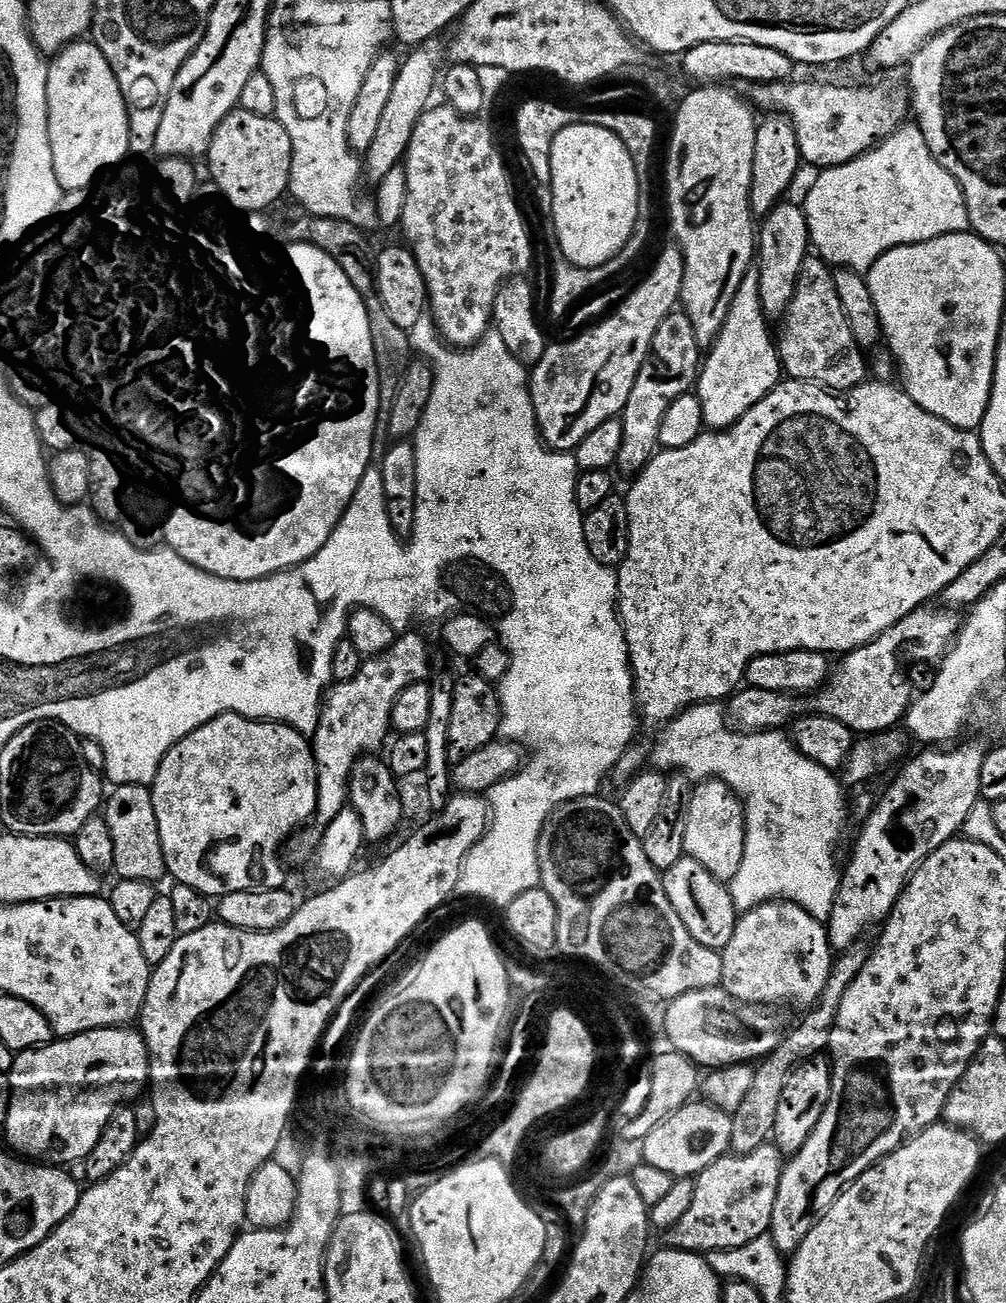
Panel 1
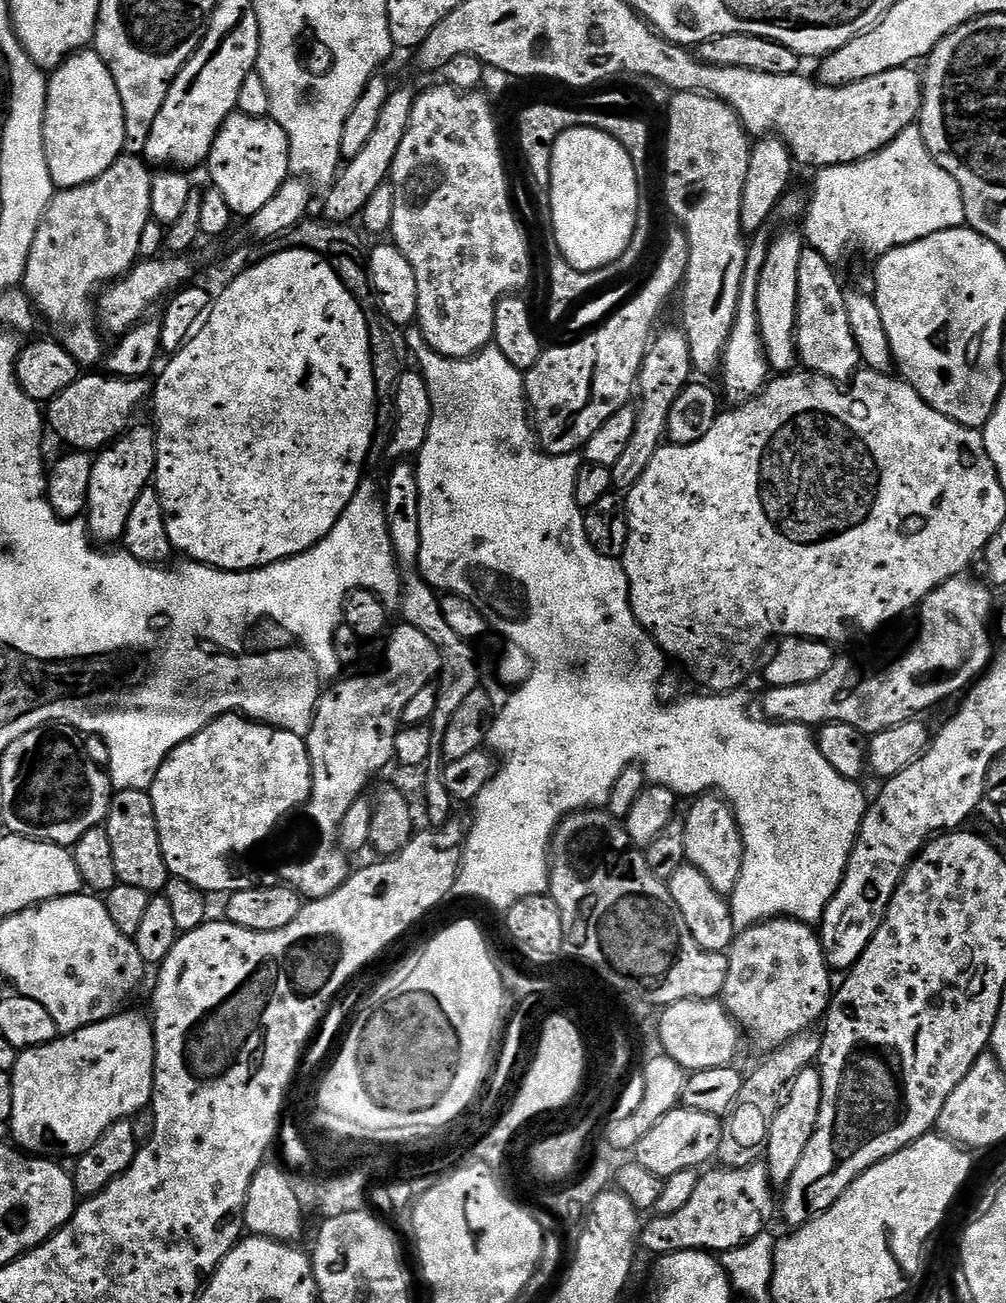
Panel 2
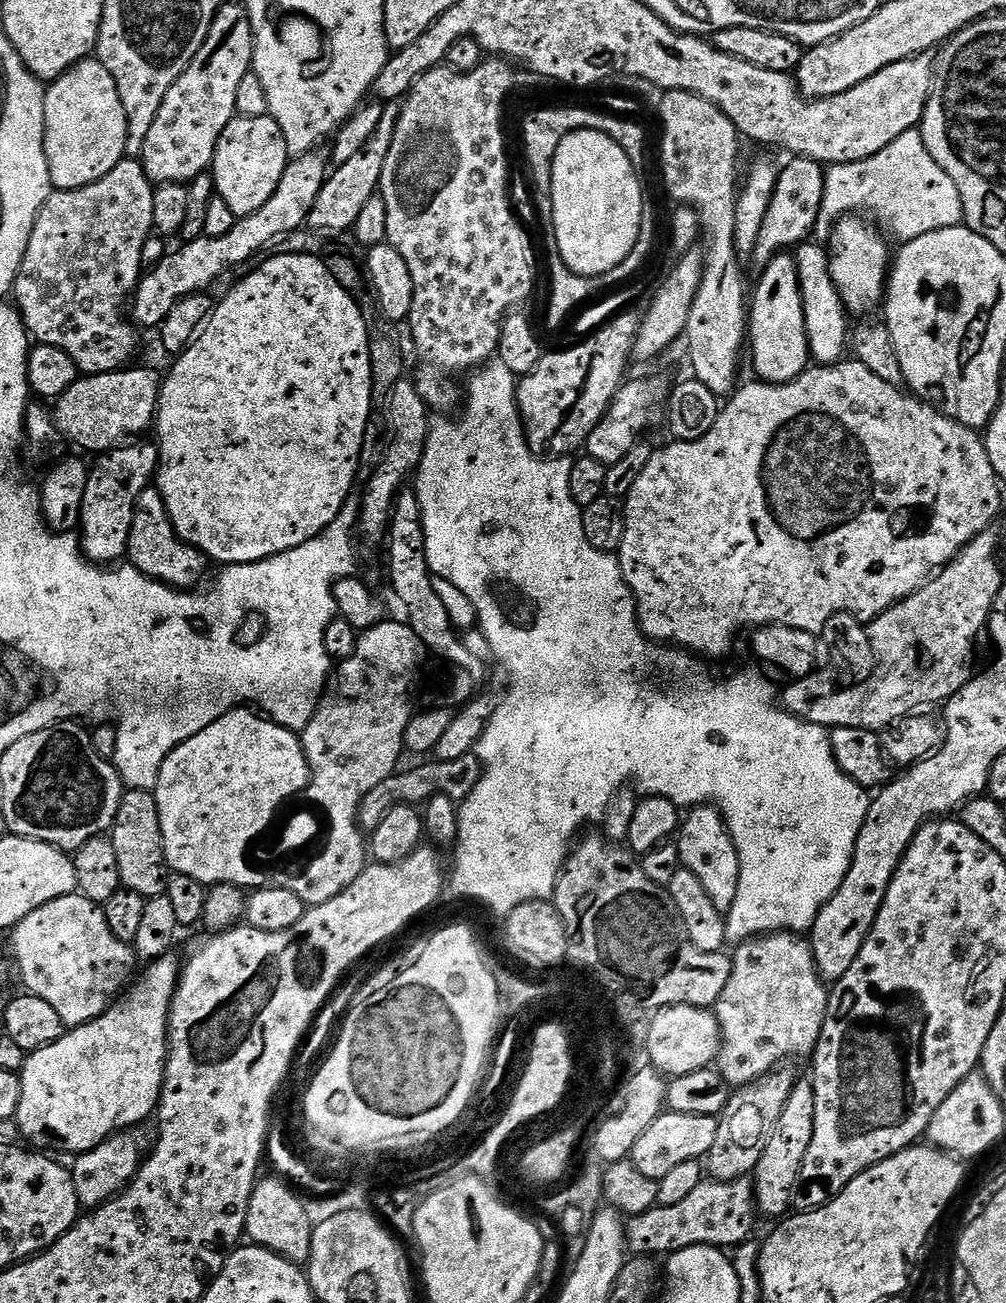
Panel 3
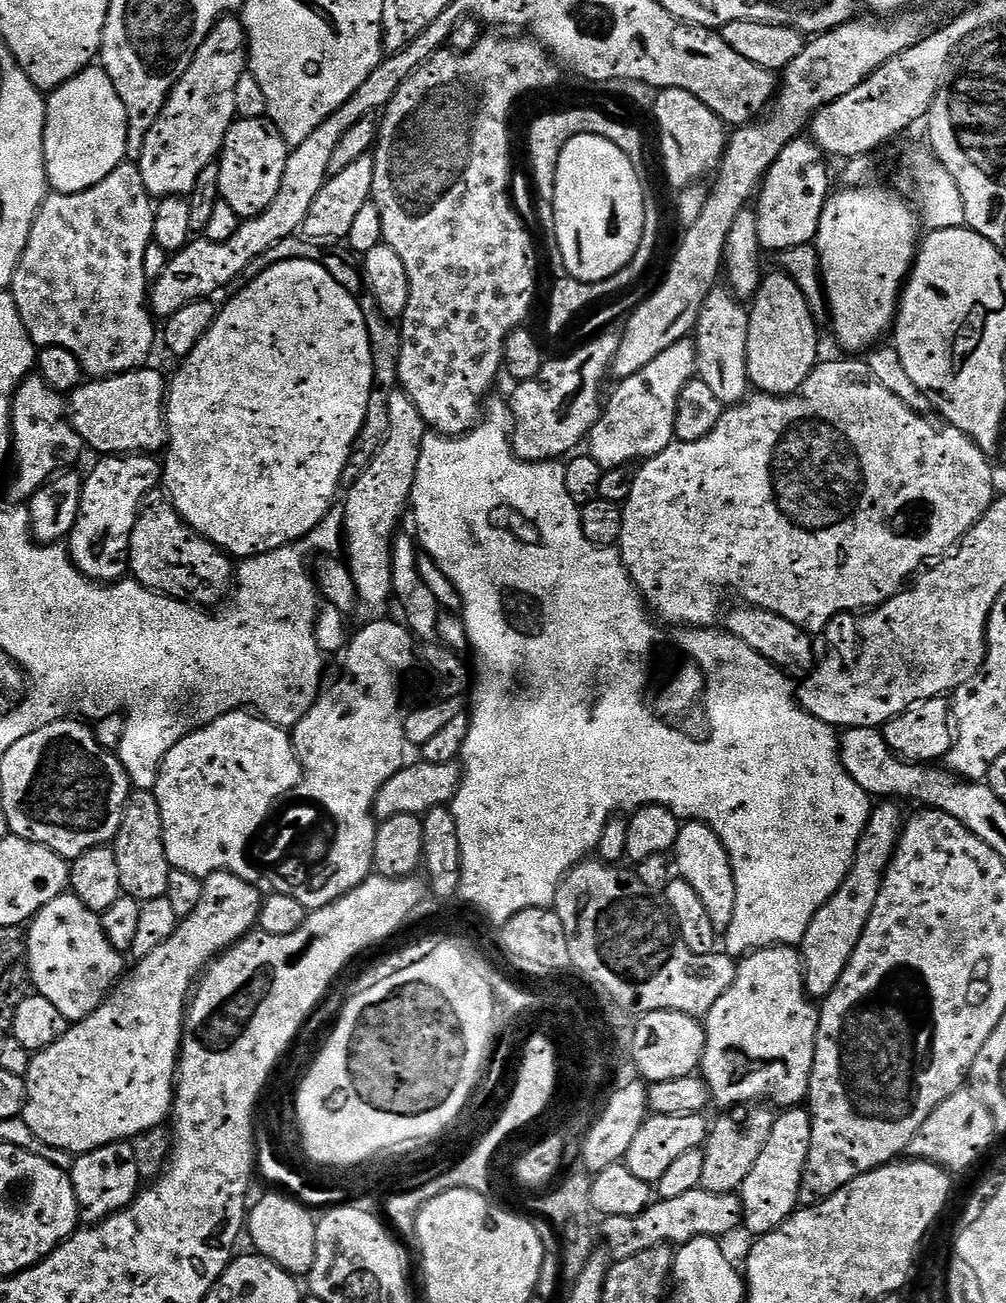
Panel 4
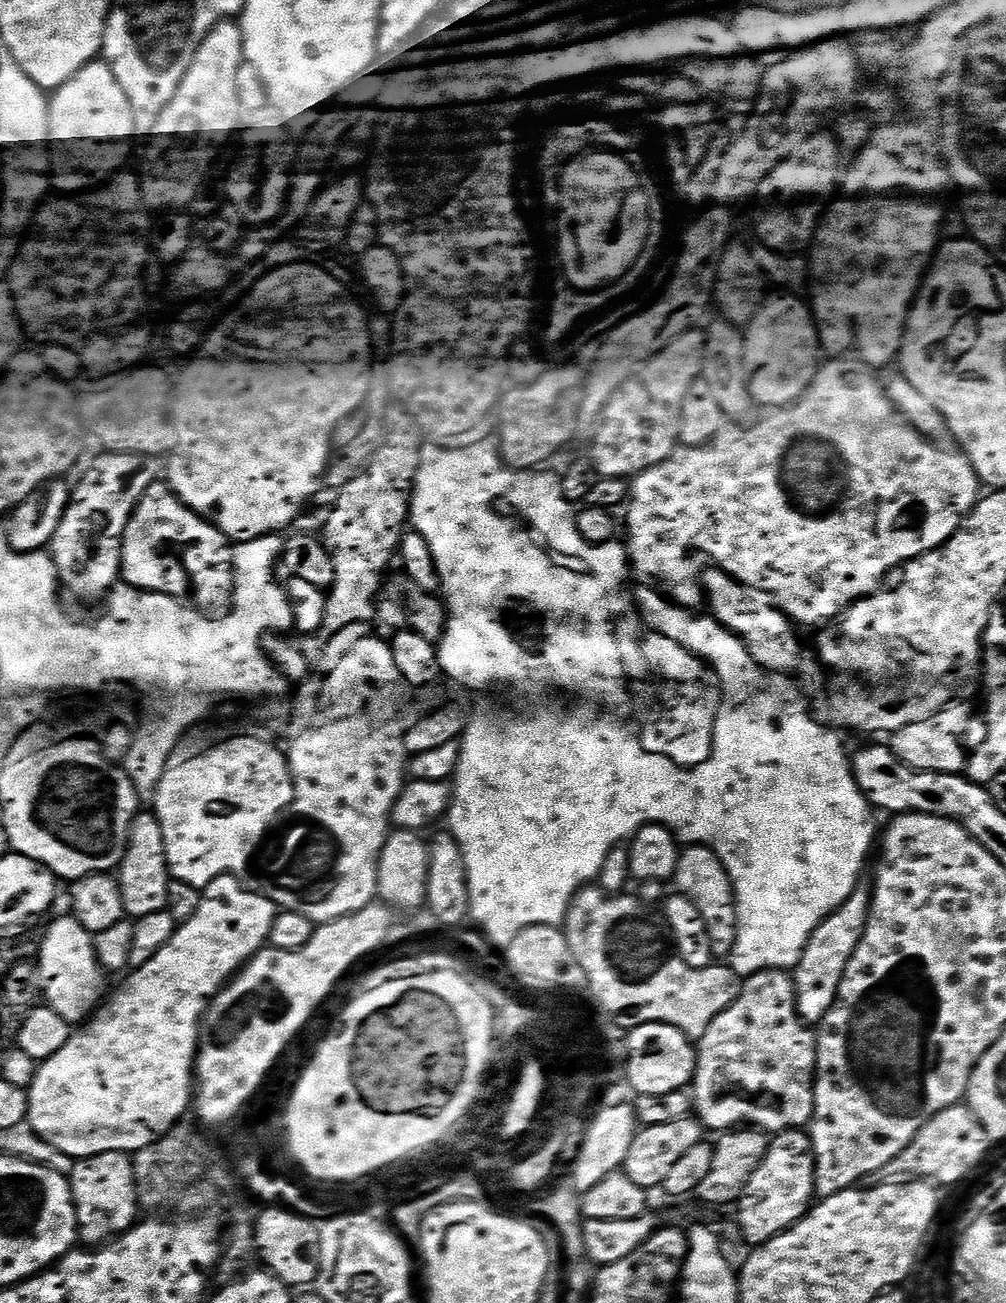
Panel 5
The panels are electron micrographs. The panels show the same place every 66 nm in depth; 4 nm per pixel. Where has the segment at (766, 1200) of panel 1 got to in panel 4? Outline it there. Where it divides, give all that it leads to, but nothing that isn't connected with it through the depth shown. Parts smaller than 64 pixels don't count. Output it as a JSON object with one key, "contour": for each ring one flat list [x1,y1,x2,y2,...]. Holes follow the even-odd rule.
{"contour":[[695,1188,678,1198,669,1200,657,1199,642,1214,634,1214,630,1218,603,1217,598,1232,604,1235,603,1247,613,1261,634,1258,634,1254,642,1254,642,1250,657,1248,659,1244,679,1246,699,1236,725,1238,744,1222,744,1207,736,1194,710,1194,705,1188]]}

